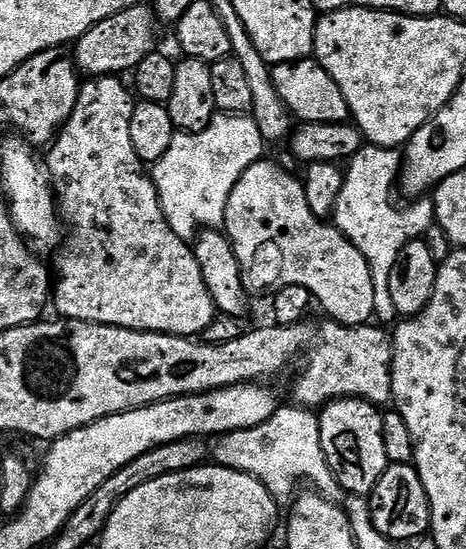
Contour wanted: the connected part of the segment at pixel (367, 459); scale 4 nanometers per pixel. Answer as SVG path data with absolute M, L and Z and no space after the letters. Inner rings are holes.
M338 398L321 407L320 439L336 480L347 495L369 496L388 465L382 435L383 411L362 398Z

